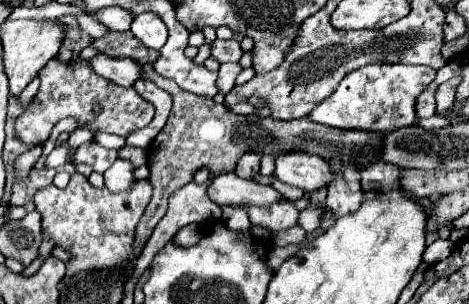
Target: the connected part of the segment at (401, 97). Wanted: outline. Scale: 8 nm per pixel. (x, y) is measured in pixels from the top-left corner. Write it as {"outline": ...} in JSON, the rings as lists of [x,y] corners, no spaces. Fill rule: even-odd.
{"outline":[[[368,64],[346,74],[338,88],[328,98],[324,98],[308,114],[308,118],[334,128],[372,132],[392,132],[396,128],[412,126],[416,122],[416,96],[434,80],[434,76],[436,70],[430,66]]]}

